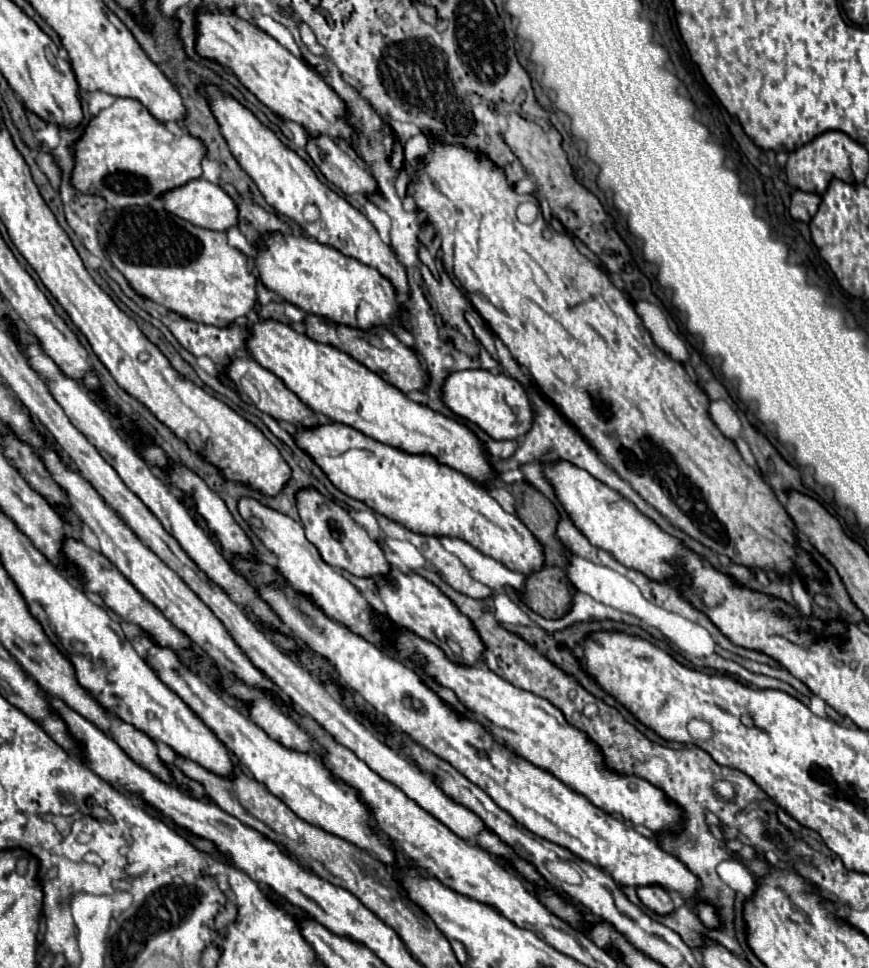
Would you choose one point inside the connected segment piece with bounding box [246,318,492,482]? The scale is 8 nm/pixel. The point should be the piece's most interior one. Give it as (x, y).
(328, 381)

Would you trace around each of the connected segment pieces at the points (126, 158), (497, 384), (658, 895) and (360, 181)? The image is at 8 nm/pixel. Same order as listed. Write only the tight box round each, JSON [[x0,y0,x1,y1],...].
[[70,98,206,208],[442,370,532,440],[636,886,676,916],[306,136,376,194]]

